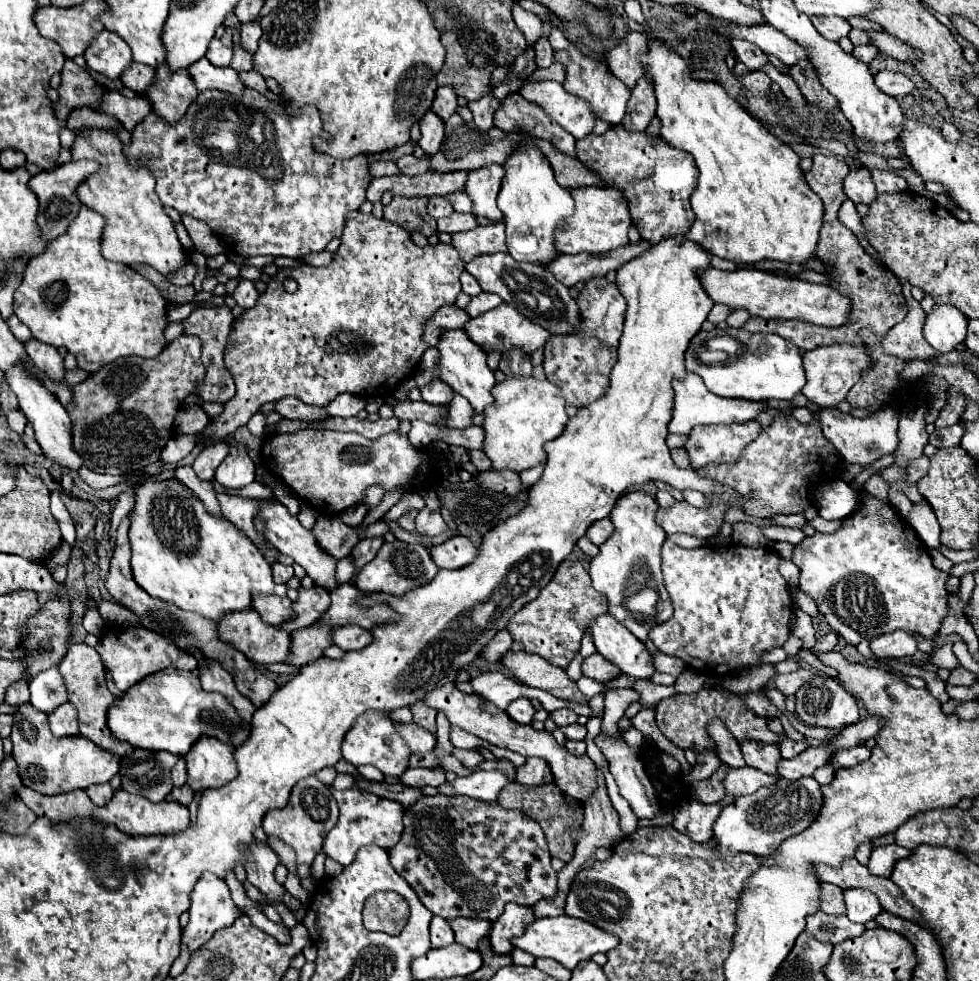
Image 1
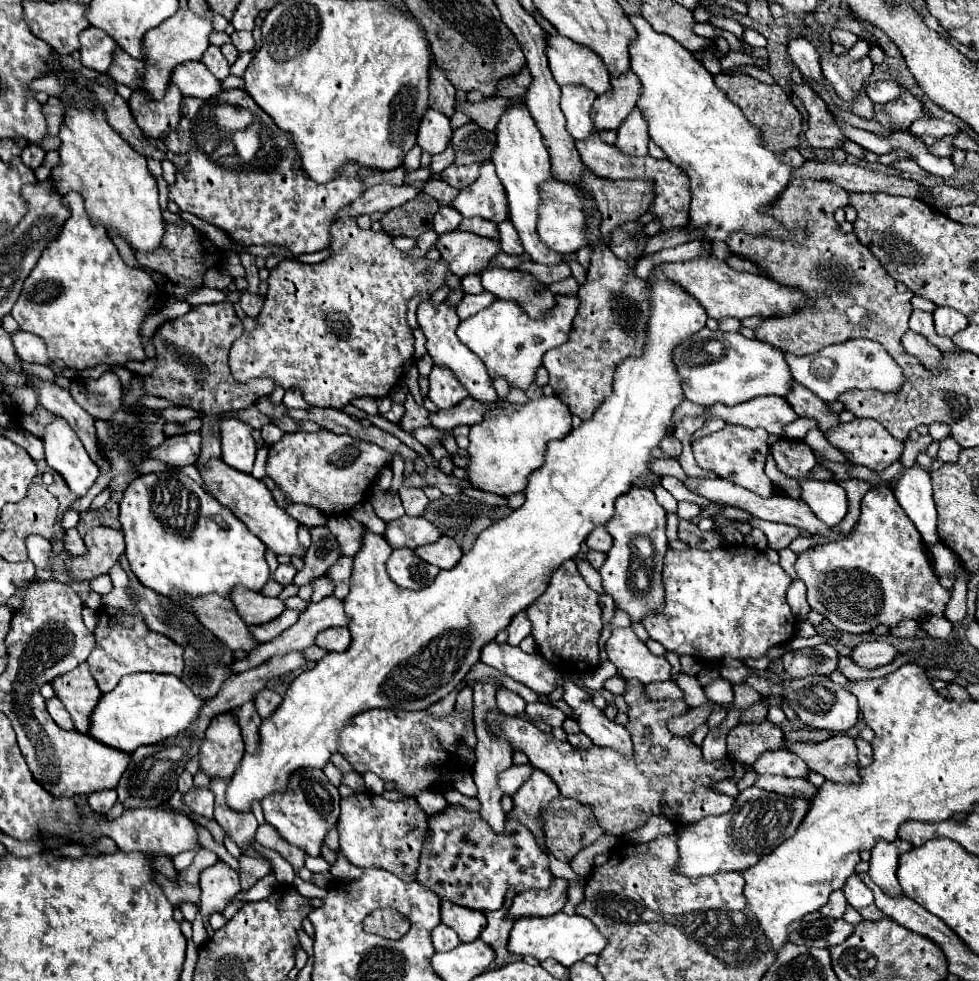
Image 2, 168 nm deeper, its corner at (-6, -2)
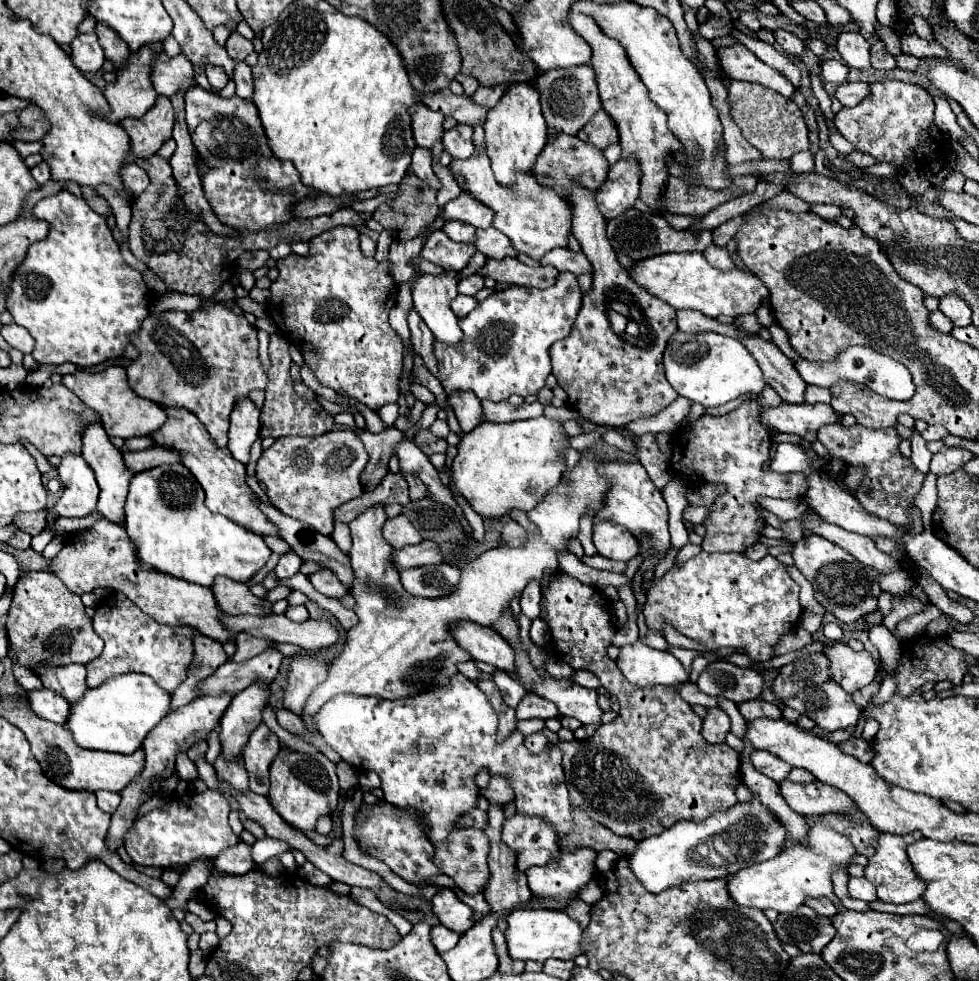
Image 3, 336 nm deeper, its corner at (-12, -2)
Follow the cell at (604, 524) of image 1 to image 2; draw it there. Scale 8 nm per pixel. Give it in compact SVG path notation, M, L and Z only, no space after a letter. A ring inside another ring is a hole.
M599 526L599 528L595 528L595 532L587 538L587 546L591 548L591 550L599 550L599 552L609 552L609 548L611 548L611 534L603 528L603 526Z

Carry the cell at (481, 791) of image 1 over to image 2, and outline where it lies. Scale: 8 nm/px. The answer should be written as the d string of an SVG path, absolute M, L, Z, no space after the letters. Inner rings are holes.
M525 764L525 766L511 766L505 772L501 772L501 776L499 776L501 792L505 796L513 796L519 790L519 786L529 778L531 770L533 770L533 766Z

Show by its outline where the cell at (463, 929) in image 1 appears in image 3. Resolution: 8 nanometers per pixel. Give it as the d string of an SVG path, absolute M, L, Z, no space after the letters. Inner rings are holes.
M439 888L439 892L433 896L431 904L433 904L433 914L441 920L443 926L447 926L459 934L465 934L473 926L473 920L471 920L473 910L469 906L465 906L453 890Z

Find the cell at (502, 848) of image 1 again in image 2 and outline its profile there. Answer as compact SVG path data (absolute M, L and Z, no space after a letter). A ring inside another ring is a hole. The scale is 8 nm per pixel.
M459 804L449 806L445 812L429 818L429 832L423 840L423 850L417 868L417 882L425 884L433 890L439 900L449 900L453 904L471 908L471 910L499 910L505 904L509 890L513 894L521 894L525 890L545 890L553 882L553 874L549 872L549 854L537 844L533 832L523 824L505 824L505 832L493 832L485 820L481 820L479 812L471 812Z

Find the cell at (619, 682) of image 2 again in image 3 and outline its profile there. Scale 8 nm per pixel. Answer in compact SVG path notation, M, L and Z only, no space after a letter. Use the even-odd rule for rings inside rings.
M575 670L571 678L573 678L579 686L585 686L585 688L599 688L599 686L601 686L601 684L599 684L599 678L593 676L593 674L587 672L587 670Z

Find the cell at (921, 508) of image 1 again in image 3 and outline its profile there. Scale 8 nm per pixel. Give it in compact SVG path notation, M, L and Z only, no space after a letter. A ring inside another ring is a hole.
M913 428L913 436L911 436L911 460L915 464L915 468L923 474L929 472L929 462L931 462L933 452L927 448L925 440L921 438L921 434Z

